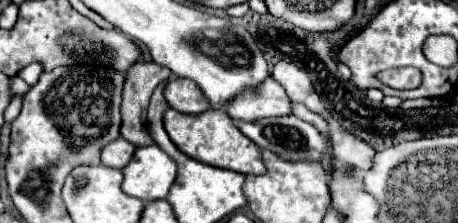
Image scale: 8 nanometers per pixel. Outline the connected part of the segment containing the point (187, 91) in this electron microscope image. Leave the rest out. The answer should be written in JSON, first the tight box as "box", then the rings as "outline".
{"box":[164,77,210,113],"outline":[[[172,77],[164,87],[164,97],[180,113],[202,113],[210,109],[208,99],[192,79]]]}

